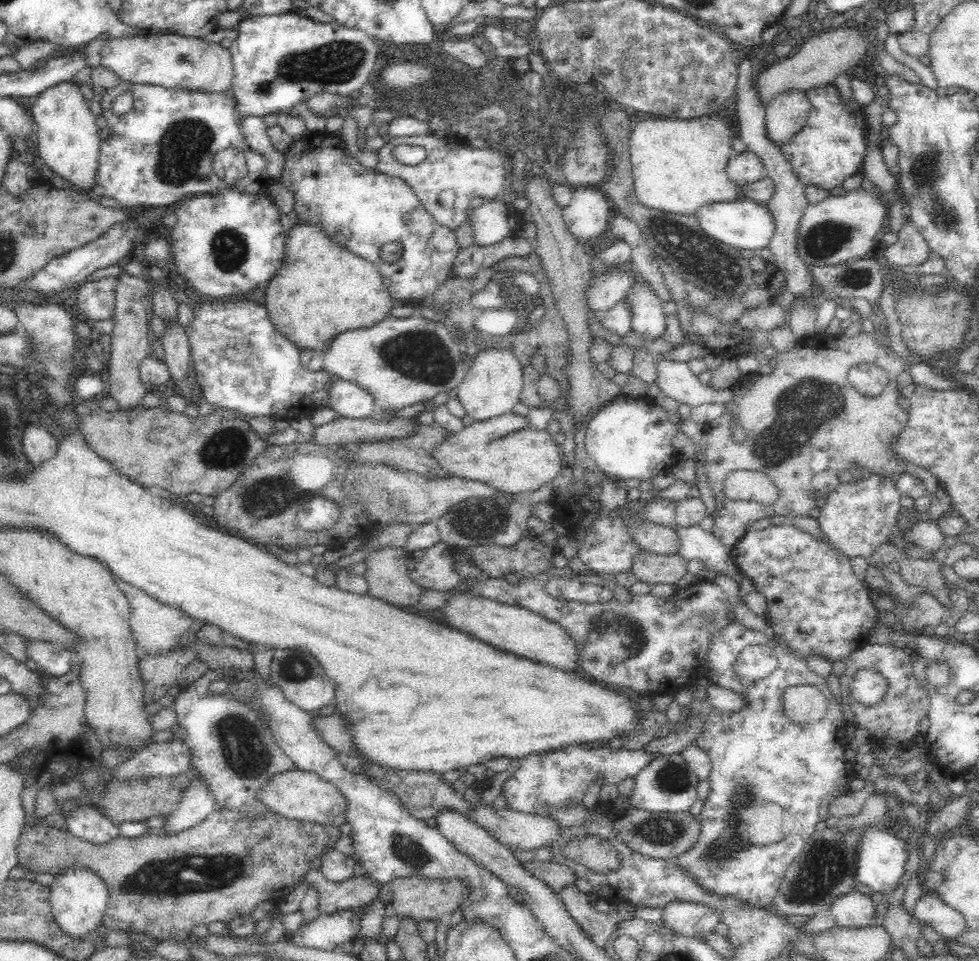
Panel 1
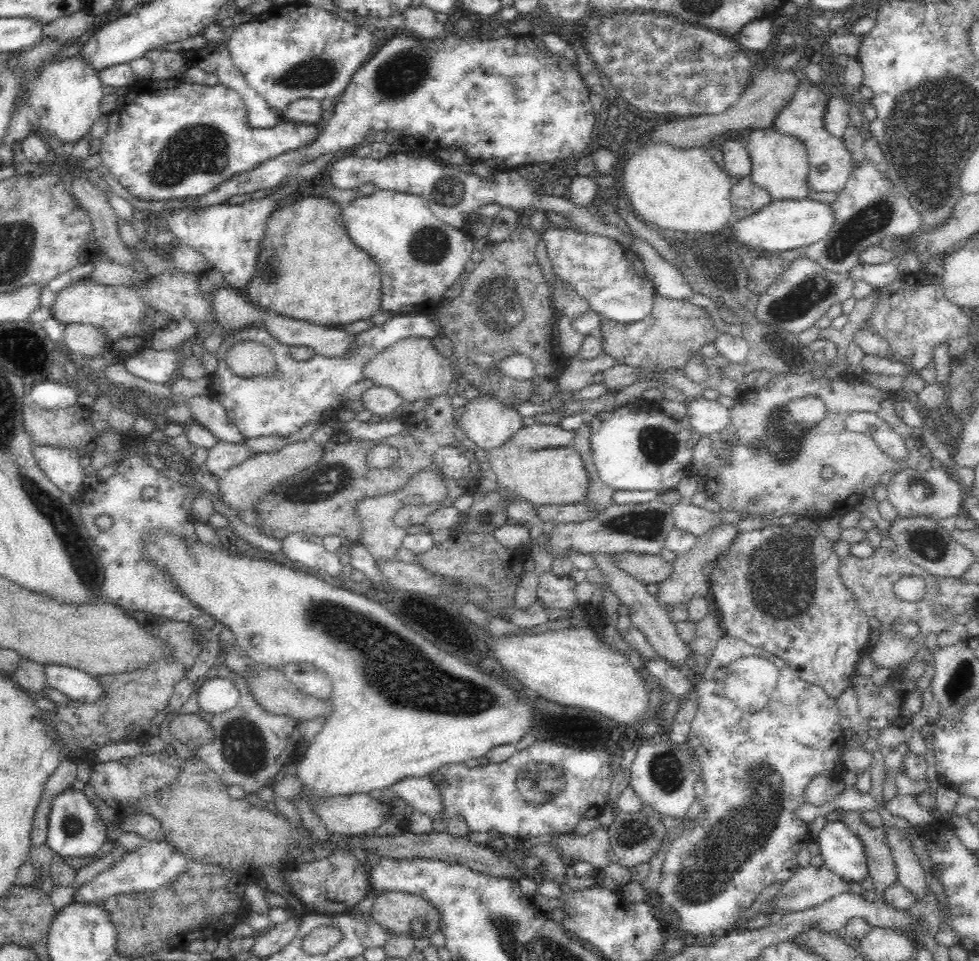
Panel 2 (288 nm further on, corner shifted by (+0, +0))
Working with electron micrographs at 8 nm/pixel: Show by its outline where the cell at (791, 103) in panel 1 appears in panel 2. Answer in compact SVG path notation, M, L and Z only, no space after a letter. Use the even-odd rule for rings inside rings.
M760 128L752 130L748 134L748 154L752 160L752 182L766 190L772 196L772 202L778 200L804 200L810 194L808 186L808 176L810 176L810 166L808 166L808 152L802 140L782 134L776 128Z

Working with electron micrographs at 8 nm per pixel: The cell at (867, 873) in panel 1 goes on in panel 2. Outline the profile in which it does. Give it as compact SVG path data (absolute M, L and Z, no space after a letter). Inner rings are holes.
M830 822L816 836L824 868L834 870L846 882L860 882L868 876L864 844L846 824Z

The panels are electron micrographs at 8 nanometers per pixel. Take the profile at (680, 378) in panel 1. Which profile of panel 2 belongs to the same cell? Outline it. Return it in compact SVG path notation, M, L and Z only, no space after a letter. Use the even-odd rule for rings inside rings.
M702 398L702 400L690 402L686 406L688 406L688 418L692 424L692 430L696 430L700 436L716 438L732 422L730 410L726 410L720 402L706 402Z

